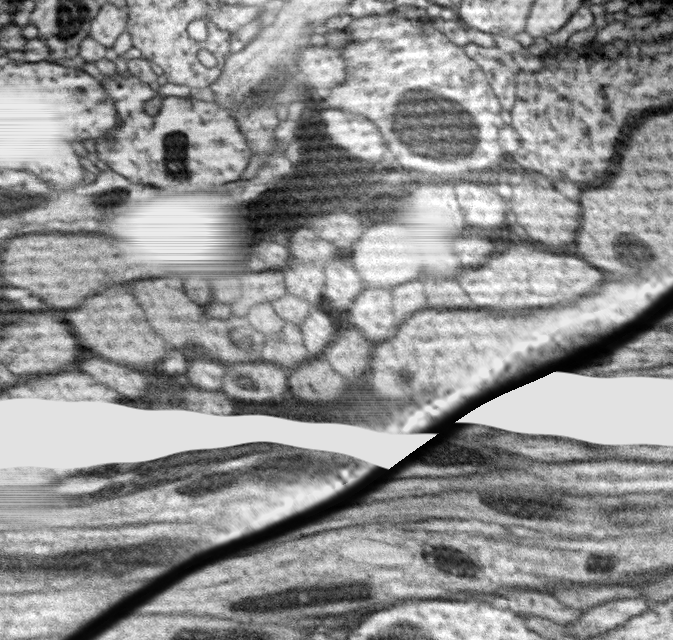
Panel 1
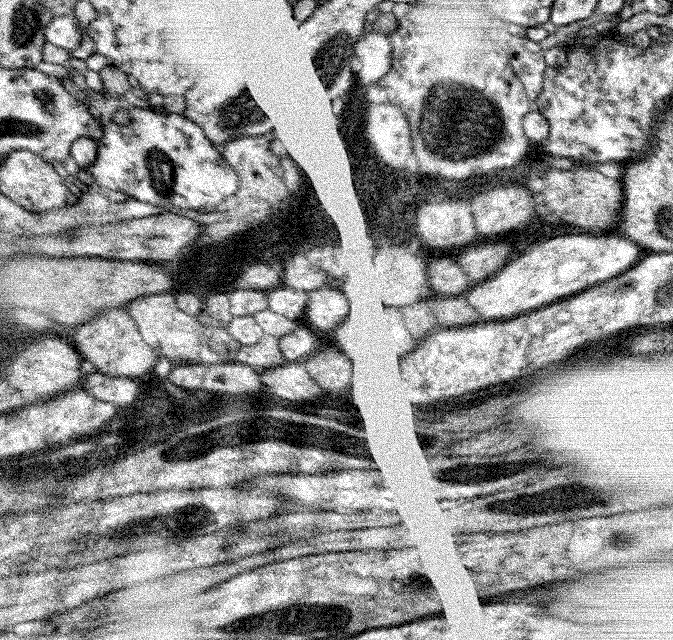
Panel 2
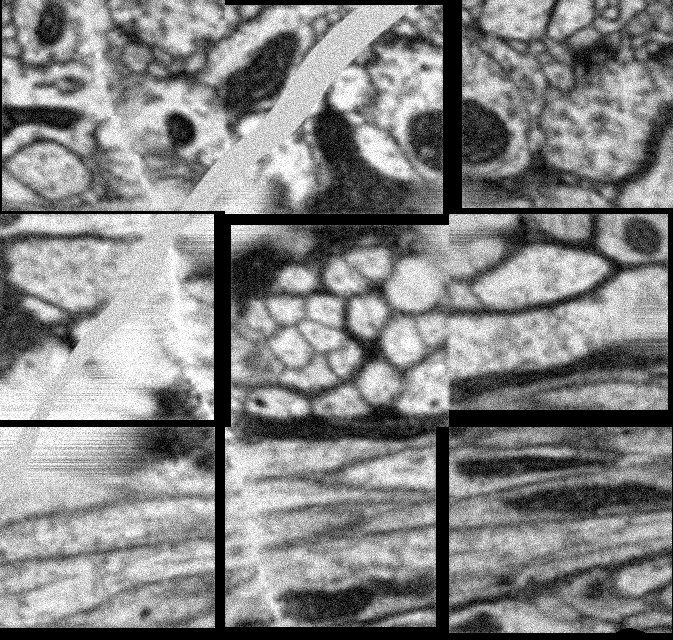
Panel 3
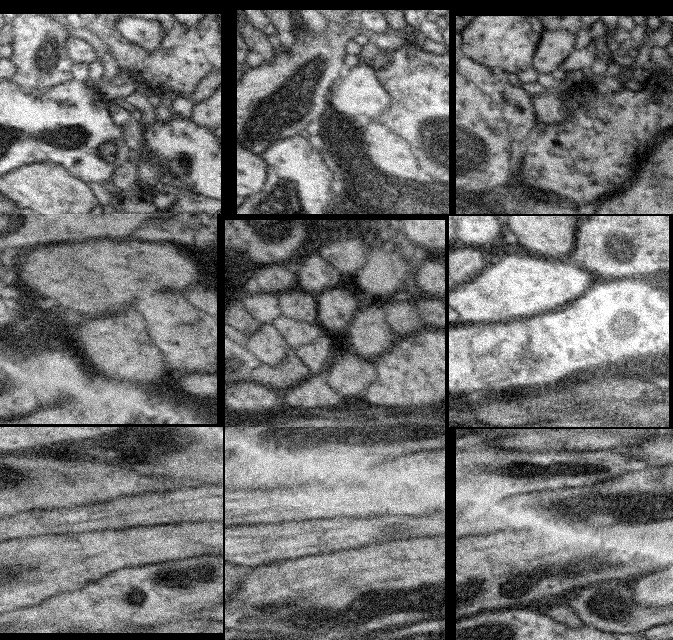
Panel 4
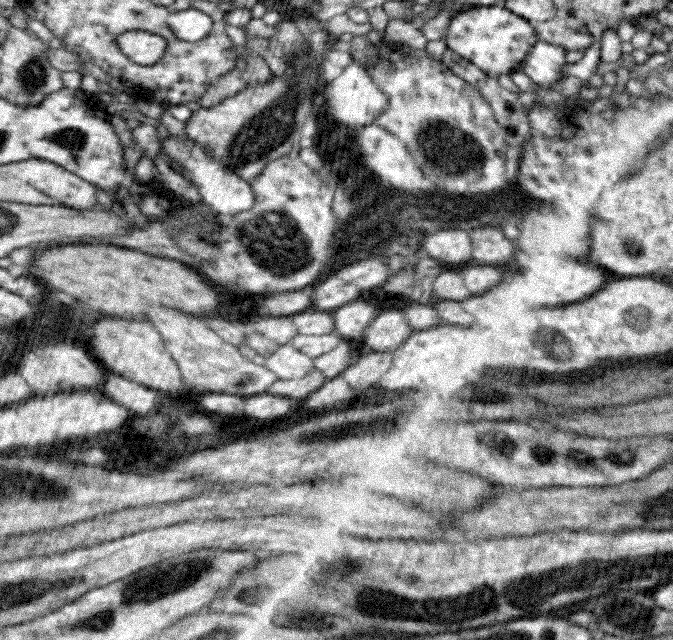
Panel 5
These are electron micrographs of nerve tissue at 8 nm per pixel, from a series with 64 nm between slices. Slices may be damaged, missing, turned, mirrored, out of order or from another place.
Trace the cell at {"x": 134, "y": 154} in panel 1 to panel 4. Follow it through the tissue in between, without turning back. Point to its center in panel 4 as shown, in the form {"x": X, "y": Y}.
{"x": 196, "y": 154}

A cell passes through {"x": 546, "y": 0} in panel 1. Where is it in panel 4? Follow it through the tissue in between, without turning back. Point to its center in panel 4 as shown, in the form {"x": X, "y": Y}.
{"x": 556, "y": 47}

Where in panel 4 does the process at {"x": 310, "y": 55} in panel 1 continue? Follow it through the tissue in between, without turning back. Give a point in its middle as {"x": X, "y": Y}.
{"x": 361, "y": 93}

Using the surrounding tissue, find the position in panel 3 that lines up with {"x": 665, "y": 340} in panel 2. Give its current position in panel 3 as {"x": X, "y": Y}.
{"x": 661, "y": 347}

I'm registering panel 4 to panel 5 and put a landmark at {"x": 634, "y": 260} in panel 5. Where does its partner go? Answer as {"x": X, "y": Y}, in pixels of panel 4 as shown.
{"x": 622, "y": 263}

